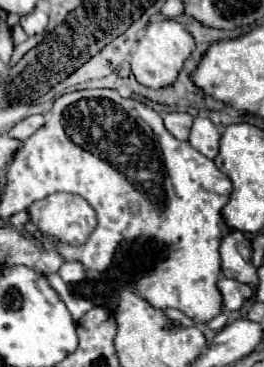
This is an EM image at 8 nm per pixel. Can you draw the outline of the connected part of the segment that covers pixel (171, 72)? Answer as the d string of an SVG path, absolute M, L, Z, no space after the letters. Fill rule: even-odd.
M173 20L153 22L147 26L145 36L137 44L137 50L131 58L131 70L139 84L155 90L167 88L169 84L173 84L173 80L177 80L177 72L181 72L191 52L193 52L193 36L189 36L189 32L179 22Z

